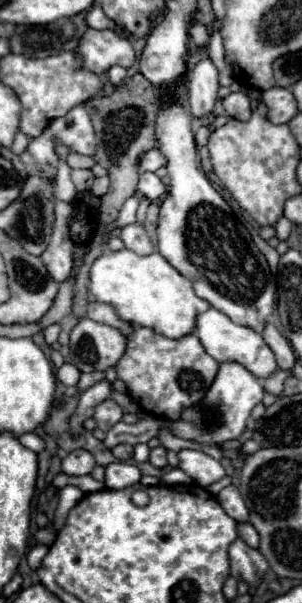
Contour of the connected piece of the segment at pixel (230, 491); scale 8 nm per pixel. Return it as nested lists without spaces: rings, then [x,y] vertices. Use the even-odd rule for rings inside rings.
[[[227,486],[217,494],[217,500],[221,502],[223,510],[237,522],[237,524],[247,524],[249,522],[249,510],[245,502],[241,500],[239,492],[235,486]]]

